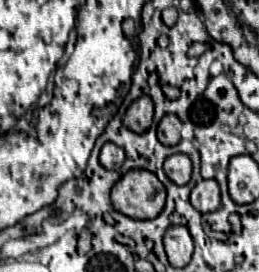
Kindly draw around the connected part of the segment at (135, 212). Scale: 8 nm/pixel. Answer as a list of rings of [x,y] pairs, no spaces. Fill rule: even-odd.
[[[146,170],[126,172],[112,188],[112,206],[130,218],[156,218],[166,202],[166,188]]]

